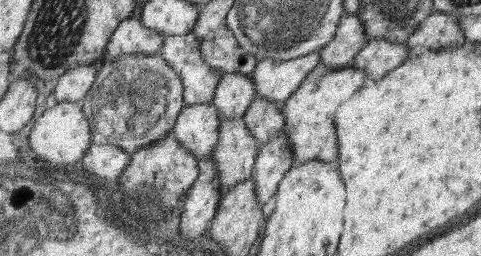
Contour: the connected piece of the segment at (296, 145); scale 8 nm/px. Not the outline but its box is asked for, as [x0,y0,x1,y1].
[283,64,368,165]

